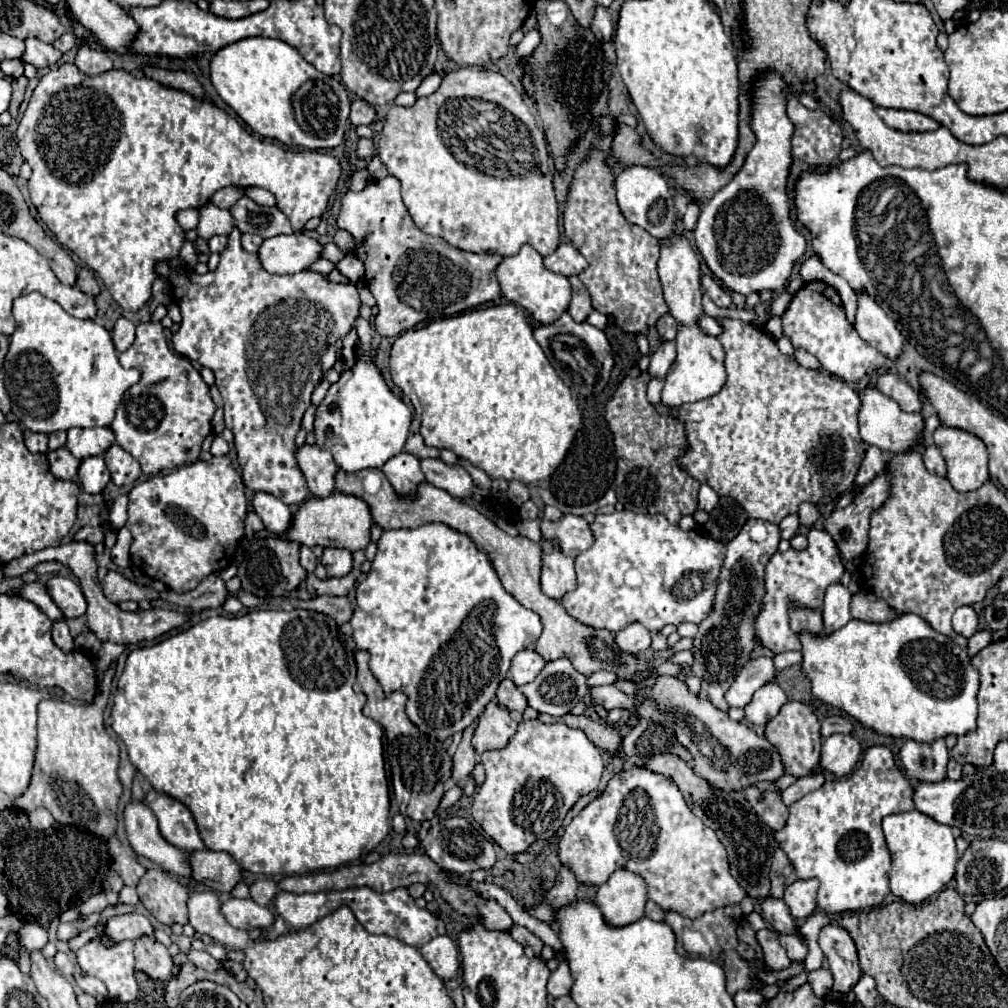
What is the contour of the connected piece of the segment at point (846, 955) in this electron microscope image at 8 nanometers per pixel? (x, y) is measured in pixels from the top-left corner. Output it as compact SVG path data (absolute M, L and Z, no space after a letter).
M824 926L820 930L818 944L828 960L828 968L834 976L832 988L838 992L850 992L852 986L860 980L862 970L858 964L858 952L850 934L840 926Z

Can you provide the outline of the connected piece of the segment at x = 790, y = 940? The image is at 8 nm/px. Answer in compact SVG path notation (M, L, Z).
M780 936L780 944L786 948L792 962L804 962L808 956L808 948L800 936Z

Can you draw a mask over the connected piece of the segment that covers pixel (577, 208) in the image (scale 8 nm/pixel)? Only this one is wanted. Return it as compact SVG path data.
M592 150L588 160L576 170L564 212L564 234L590 262L578 278L588 288L594 310L614 316L616 324L630 334L646 334L648 326L668 312L656 268L660 242L622 216L616 204L614 178L606 168L602 150Z

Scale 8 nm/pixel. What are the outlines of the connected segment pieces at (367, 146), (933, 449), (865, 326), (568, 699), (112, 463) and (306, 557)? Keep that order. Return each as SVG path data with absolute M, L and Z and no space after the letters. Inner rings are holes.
M360 138L358 140L358 148L356 148L356 156L360 160L370 160L374 154L374 142L368 138Z
M930 444L930 446L924 450L924 464L926 464L926 468L928 468L930 474L946 476L946 462L944 462L938 446Z
M858 292L858 312L854 328L860 338L882 352L888 360L896 360L904 350L904 336L888 314L864 292Z
M558 658L546 662L542 672L518 690L526 696L530 708L552 716L564 716L588 694L588 680L568 658Z
M116 442L108 448L108 452L104 454L104 460L106 460L106 466L112 474L112 482L116 486L130 486L142 474L138 460L134 460L134 456L130 456Z
M301 545L300 547L300 564L302 564L302 568L306 568L306 572L314 572L316 570L318 560L316 560L316 556L312 554L312 550L308 546Z

